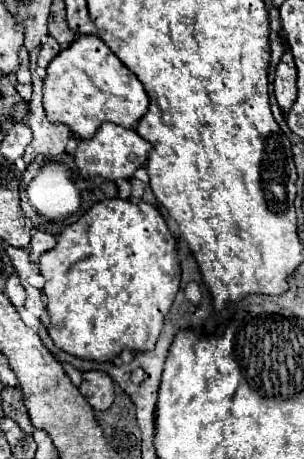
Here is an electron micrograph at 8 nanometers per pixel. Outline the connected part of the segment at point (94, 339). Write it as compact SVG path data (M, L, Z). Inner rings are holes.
M104 199L92 205L80 221L64 227L52 251L38 261L40 275L46 279L44 295L48 297L46 311L50 317L48 335L54 345L78 359L106 363L122 349L136 353L152 351L160 335L164 315L168 313L180 287L180 261L176 239L172 237L164 217L156 207L140 199Z

